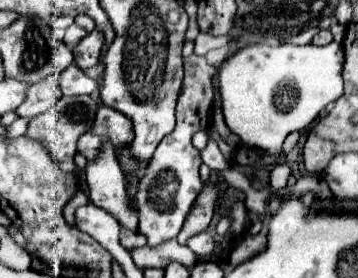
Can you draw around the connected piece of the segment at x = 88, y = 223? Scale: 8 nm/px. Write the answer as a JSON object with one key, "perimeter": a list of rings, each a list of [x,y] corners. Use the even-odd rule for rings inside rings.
{"perimeter":[[[93,204],[79,208],[77,228],[93,236],[105,250],[113,254],[113,258],[131,258],[131,254],[119,244],[119,236],[121,236],[119,222],[113,216],[109,216],[107,210],[99,210]]]}

